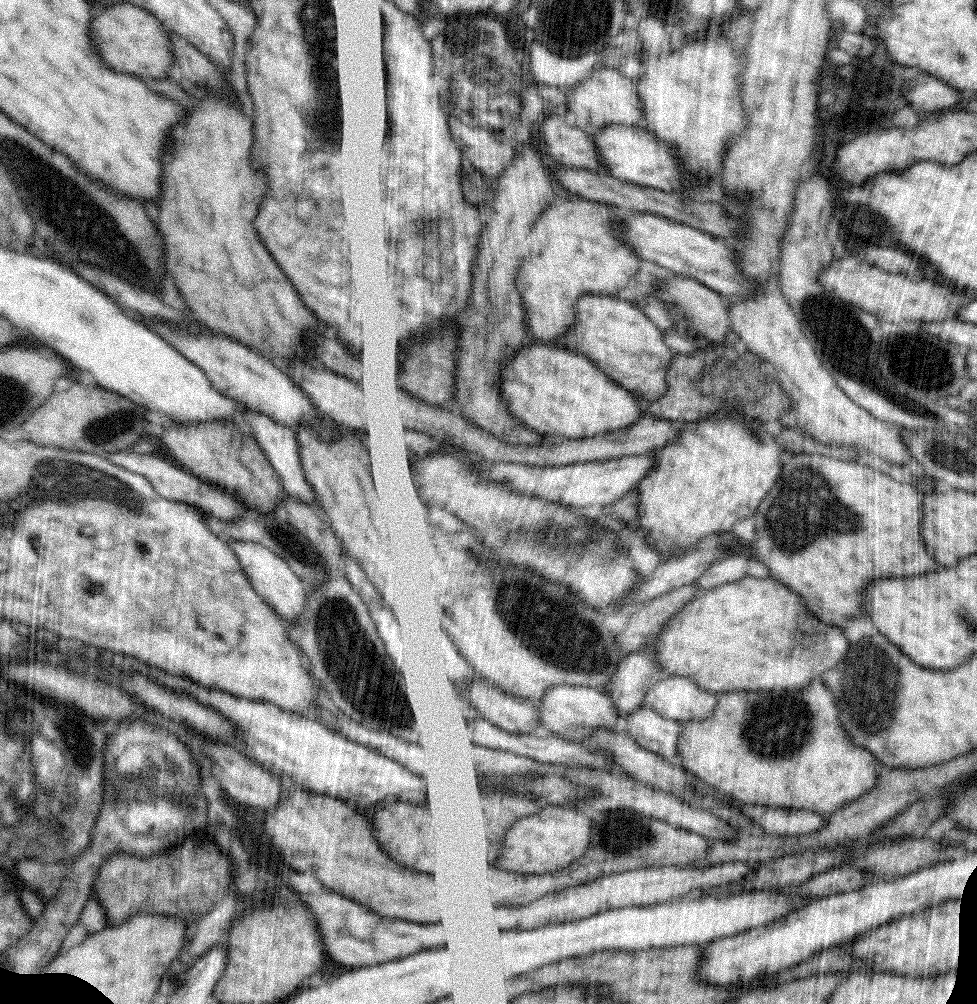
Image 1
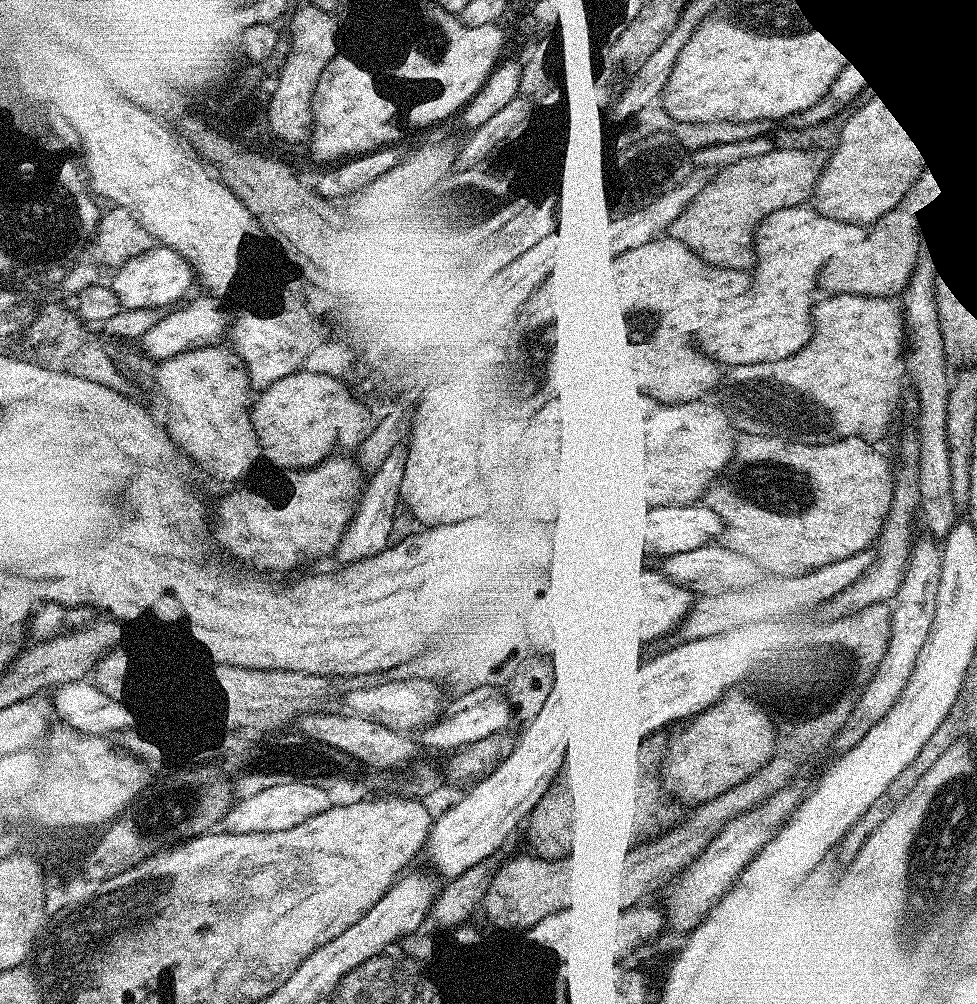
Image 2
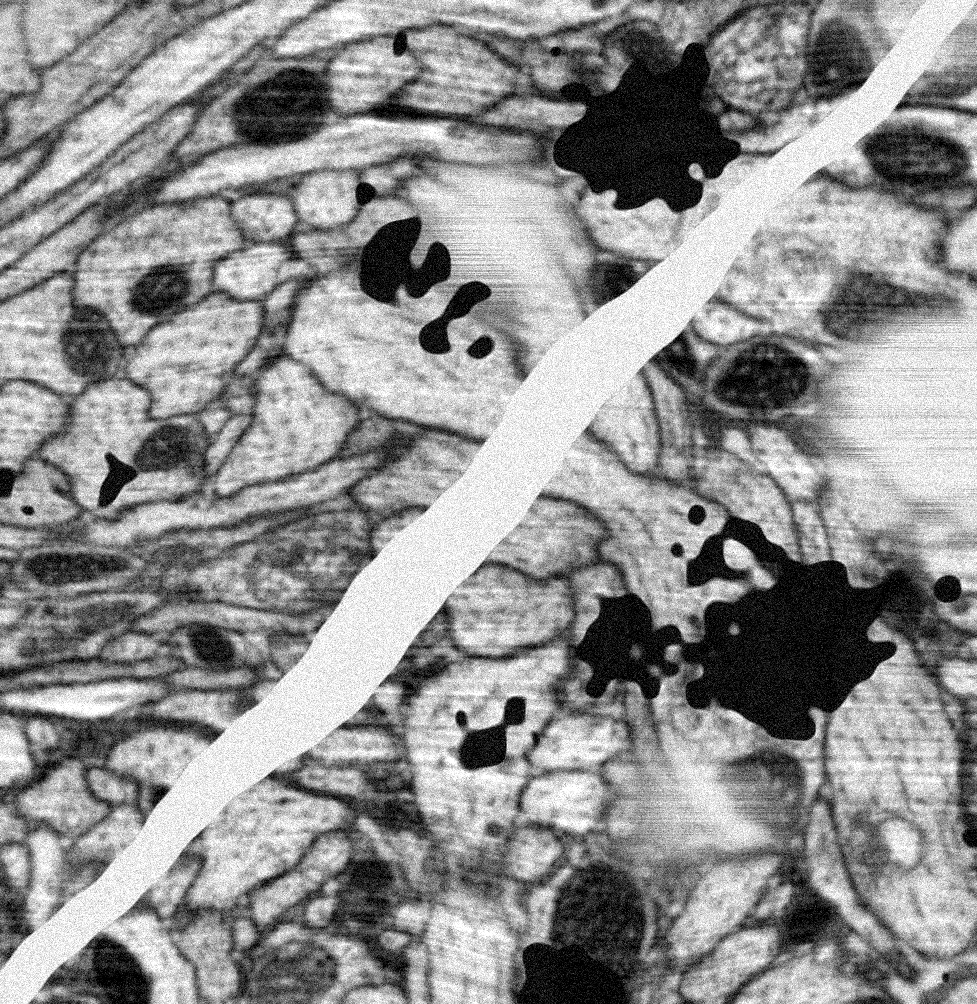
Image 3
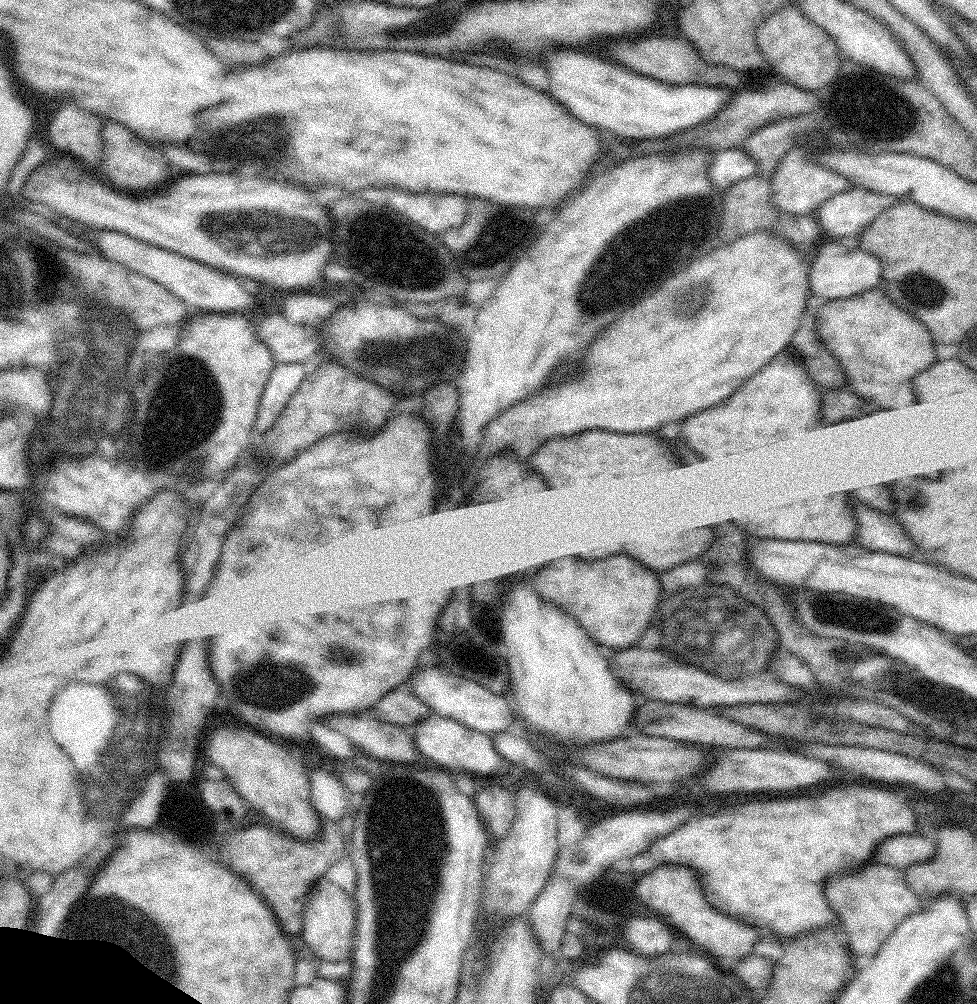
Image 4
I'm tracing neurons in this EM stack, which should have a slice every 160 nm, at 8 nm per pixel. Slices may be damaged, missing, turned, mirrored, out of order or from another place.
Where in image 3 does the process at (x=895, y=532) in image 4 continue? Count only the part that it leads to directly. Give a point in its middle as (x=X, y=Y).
(x=232, y=430)

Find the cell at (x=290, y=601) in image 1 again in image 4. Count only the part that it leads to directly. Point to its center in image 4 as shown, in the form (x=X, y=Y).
(x=435, y=212)

